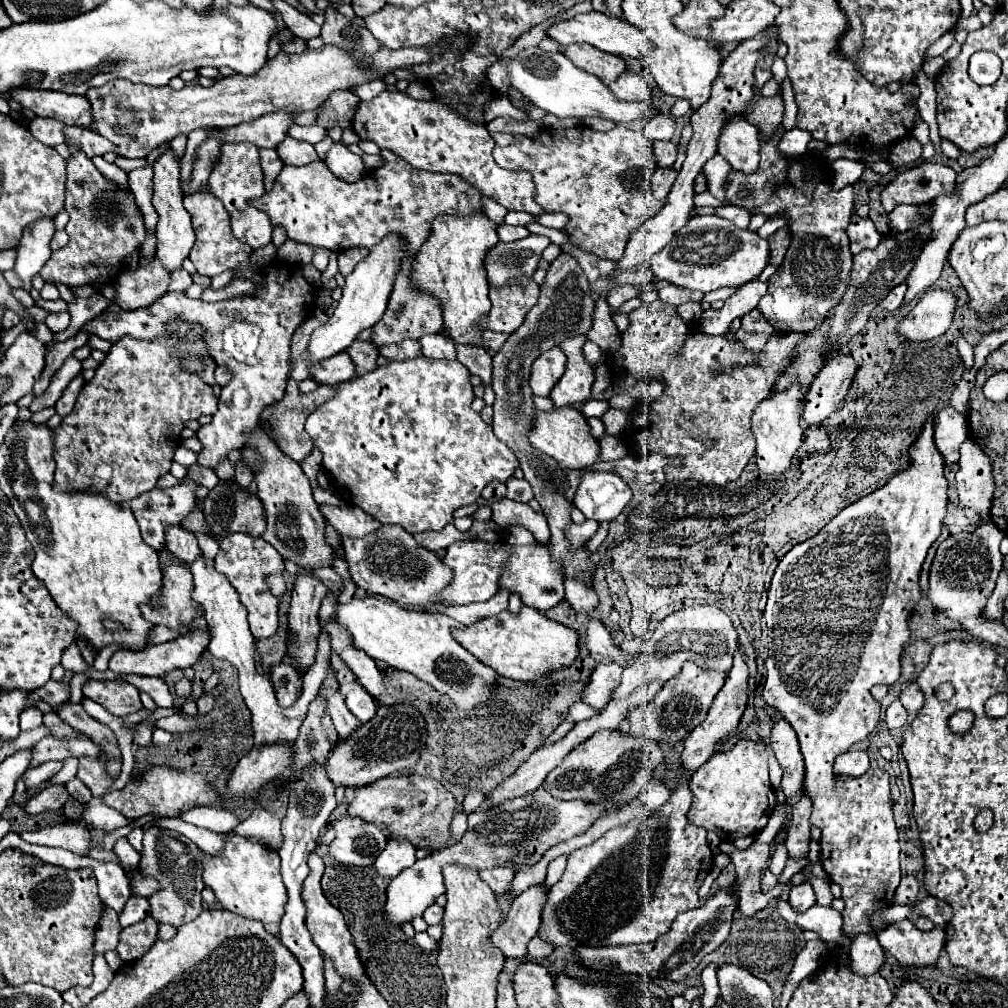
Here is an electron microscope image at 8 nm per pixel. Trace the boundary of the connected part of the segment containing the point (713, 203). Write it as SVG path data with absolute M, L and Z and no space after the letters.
M705 191L705 193L701 193L701 195L695 195L695 205L697 205L697 207L705 207L705 205L709 205L709 207L721 207L721 205L733 205L733 203L727 201L727 199L721 203L721 201L715 199L711 193Z

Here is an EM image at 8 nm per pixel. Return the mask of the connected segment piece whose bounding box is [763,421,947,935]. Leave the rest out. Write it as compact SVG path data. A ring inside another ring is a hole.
M927 421L925 429L921 431L919 439L915 441L915 445L909 449L911 455L911 467L903 473L897 473L897 477L891 477L887 485L883 485L881 489L877 489L871 495L861 497L859 501L851 503L849 507L845 507L837 517L833 517L817 535L809 537L807 541L795 545L777 565L771 587L769 587L769 597L767 597L767 607L765 607L765 623L767 623L767 633L769 633L769 645L767 645L767 683L763 689L763 699L773 705L795 729L797 737L799 737L799 745L801 745L801 753L805 759L805 789L807 795L811 795L811 825L817 825L821 829L821 859L823 859L823 869L827 871L829 879L833 883L837 883L843 891L841 899L845 901L845 909L843 909L843 933L845 935L859 935L859 933L867 933L871 935L871 923L869 923L869 915L875 913L877 909L889 907L893 903L893 895L895 889L899 887L901 881L901 869L899 869L899 833L893 821L893 811L891 811L891 793L890 793L890 776L881 768L870 768L866 775L861 777L843 777L843 775L835 775L833 771L833 763L835 757L843 755L853 743L859 743L863 739L867 739L877 723L879 723L879 711L881 705L879 701L875 701L869 693L869 689L875 683L897 683L899 679L899 657L903 651L903 645L909 641L909 615L913 611L913 607L919 603L921 599L921 587L919 587L919 575L921 575L921 567L923 561L927 557L929 547L935 543L935 539L941 533L943 527L943 517L945 517L945 507L947 507L947 479L943 477L943 457L941 453L935 449L935 441L933 441L933 421Z

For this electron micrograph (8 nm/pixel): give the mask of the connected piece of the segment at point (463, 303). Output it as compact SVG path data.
M483 213L467 217L441 215L433 221L433 231L429 239L421 245L413 259L411 283L415 289L433 295L443 309L443 333L447 333L455 343L473 345L487 349L481 341L481 329L477 323L487 317L491 309L489 285L483 271L483 259L487 249L491 249L497 237L497 225Z

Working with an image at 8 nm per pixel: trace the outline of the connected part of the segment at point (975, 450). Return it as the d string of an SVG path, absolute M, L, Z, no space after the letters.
M967 439L961 449L957 471L957 493L961 503L981 515L991 507L993 489L995 483L991 477L989 457L973 443L973 439Z

